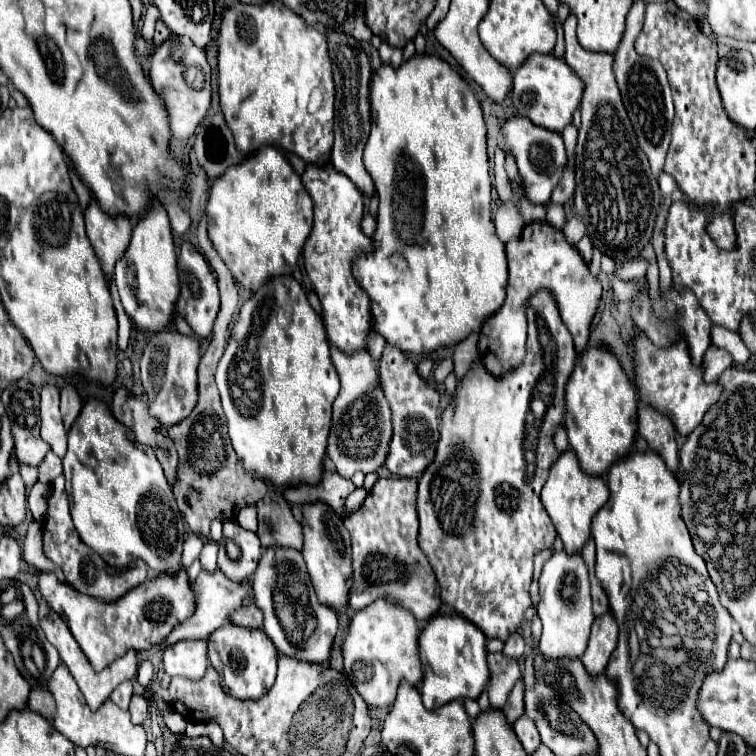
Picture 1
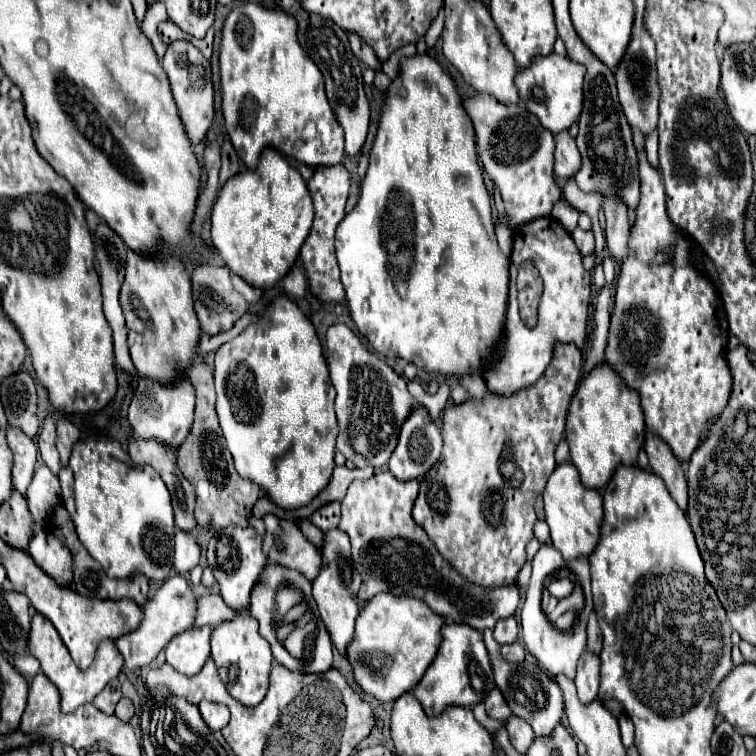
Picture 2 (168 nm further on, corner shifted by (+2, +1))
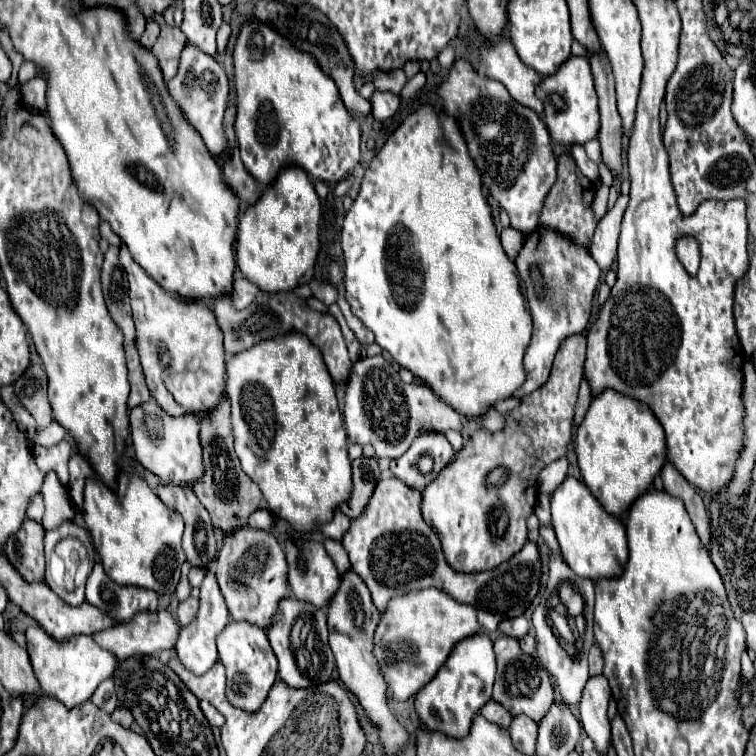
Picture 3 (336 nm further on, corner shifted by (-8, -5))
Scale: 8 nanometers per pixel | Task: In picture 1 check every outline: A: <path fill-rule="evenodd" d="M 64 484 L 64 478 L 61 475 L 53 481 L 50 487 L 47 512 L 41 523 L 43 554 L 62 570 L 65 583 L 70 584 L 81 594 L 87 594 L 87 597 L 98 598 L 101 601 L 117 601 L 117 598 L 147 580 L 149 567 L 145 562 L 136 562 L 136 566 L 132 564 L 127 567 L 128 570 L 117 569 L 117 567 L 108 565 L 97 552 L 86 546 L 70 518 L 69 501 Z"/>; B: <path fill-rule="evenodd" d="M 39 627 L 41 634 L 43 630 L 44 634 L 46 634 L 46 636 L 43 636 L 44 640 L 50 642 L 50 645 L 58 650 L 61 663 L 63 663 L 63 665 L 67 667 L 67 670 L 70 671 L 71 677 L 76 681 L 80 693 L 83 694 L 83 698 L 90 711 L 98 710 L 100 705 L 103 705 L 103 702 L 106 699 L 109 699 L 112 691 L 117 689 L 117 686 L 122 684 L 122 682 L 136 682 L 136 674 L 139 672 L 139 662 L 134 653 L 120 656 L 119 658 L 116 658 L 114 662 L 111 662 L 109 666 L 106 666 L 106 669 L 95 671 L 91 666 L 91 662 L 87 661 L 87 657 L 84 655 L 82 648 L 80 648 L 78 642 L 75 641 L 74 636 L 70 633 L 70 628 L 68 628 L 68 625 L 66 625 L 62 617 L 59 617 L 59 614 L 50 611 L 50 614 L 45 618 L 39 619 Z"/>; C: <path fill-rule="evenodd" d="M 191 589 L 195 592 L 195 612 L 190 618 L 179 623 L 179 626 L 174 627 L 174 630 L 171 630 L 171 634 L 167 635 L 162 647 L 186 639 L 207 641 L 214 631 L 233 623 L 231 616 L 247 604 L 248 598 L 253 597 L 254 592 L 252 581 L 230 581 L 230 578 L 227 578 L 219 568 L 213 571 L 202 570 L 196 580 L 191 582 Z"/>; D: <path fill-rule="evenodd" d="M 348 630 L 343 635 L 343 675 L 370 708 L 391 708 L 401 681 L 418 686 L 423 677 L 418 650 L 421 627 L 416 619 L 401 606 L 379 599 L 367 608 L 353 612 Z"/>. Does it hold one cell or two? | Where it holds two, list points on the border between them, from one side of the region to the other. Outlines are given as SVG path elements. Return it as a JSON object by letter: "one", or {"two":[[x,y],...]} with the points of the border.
{"A":"one","B":"one","C":"one","D":"one"}

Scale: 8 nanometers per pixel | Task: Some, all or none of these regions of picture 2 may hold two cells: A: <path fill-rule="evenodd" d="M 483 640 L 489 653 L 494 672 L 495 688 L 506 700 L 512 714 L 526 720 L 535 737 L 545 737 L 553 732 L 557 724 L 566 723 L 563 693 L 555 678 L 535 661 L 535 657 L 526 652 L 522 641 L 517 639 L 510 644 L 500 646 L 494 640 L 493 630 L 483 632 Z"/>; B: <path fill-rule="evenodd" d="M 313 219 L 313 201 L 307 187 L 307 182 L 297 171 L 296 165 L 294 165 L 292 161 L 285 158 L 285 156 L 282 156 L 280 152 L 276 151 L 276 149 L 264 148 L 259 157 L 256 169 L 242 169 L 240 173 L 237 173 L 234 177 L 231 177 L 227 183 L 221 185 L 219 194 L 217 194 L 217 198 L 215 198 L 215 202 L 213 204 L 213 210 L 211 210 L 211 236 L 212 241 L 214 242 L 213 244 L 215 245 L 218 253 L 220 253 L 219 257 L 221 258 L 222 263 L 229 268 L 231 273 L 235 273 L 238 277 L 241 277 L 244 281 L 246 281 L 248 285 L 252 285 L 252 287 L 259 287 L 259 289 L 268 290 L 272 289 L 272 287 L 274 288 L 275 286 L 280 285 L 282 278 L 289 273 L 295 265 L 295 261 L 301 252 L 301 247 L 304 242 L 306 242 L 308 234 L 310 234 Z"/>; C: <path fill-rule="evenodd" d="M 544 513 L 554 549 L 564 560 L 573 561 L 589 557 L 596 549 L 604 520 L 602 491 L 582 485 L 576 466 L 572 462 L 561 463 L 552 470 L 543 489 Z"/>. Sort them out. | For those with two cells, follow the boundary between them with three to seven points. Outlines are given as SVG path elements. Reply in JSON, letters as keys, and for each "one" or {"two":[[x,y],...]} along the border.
{"A":{"two":[[501,646],[500,654],[510,663],[519,663],[524,659],[526,652]]},"B":"one","C":"one"}

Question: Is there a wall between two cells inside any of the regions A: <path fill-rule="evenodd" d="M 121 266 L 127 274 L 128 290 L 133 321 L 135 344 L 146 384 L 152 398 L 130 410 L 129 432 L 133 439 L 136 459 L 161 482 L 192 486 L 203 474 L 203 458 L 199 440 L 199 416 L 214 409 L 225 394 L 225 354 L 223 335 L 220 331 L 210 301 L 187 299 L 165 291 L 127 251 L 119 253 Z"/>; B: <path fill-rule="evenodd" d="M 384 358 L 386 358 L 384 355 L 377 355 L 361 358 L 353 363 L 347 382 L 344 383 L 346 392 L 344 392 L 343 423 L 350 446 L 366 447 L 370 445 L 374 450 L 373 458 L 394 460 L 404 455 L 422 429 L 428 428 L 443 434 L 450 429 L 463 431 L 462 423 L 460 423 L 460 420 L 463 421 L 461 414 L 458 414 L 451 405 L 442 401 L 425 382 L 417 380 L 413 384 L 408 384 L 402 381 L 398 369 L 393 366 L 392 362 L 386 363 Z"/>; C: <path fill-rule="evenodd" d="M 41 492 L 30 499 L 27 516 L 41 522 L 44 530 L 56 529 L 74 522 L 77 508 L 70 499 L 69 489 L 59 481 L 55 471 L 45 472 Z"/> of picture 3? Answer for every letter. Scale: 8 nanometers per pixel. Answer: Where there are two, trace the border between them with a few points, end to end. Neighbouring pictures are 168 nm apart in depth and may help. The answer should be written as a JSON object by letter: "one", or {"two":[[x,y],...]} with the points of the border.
{"A":{"two":[[152,398],[159,406],[173,415],[191,411],[198,416]]},"B":"one","C":{"two":[[41,491],[44,505],[41,522]]}}

